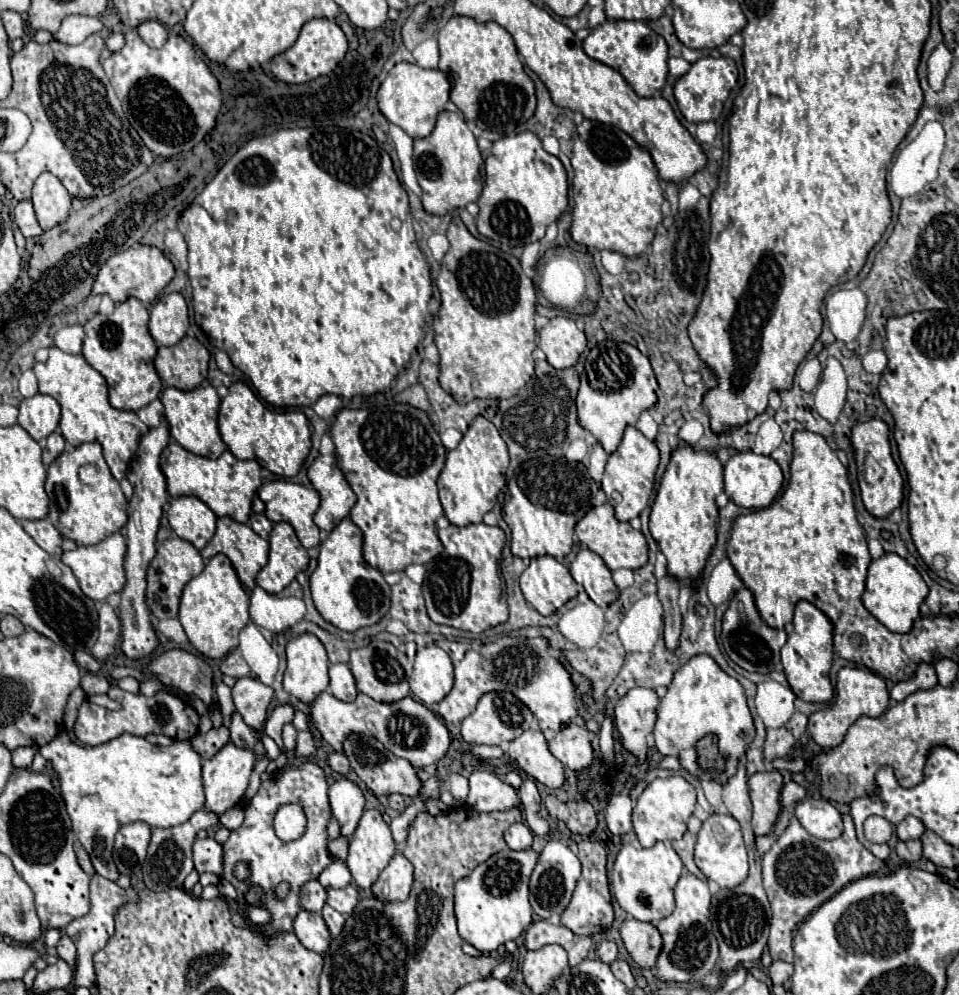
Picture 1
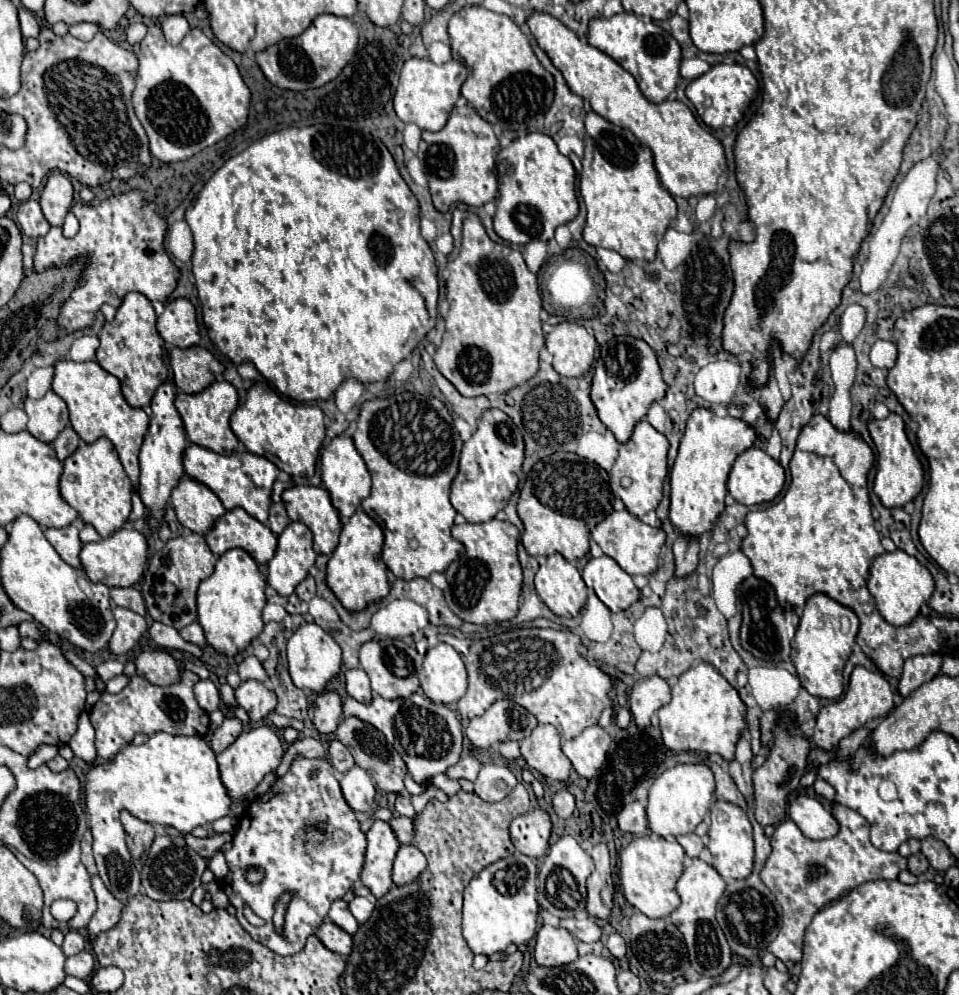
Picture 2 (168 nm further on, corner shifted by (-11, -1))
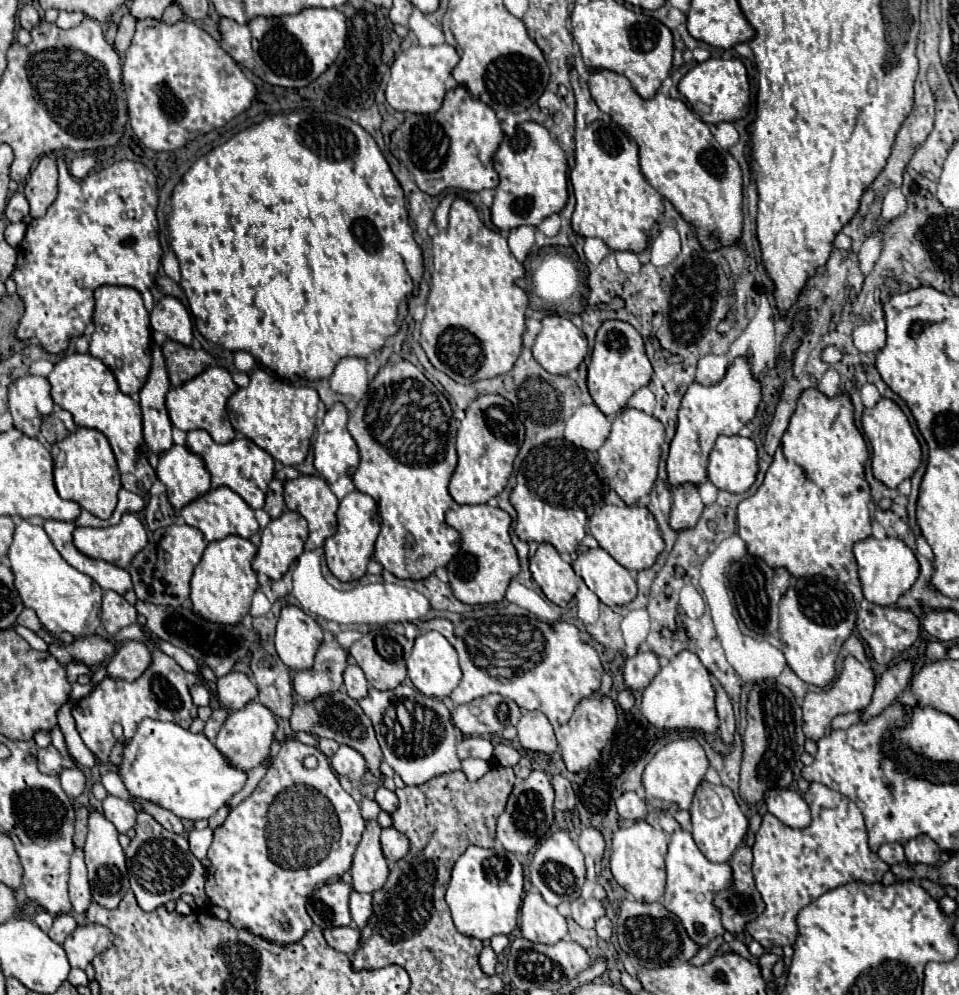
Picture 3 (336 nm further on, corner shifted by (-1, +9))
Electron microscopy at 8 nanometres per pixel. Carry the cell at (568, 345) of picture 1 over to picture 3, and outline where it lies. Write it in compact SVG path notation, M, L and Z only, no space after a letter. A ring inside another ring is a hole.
M548 314L542 320L542 330L536 336L532 354L550 374L568 374L586 358L588 340L570 318Z

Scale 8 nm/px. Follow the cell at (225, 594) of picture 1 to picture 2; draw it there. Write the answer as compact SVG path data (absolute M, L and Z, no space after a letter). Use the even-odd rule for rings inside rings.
M242 548L224 552L212 576L200 582L198 588L198 622L204 628L206 642L228 656L242 652L264 628L262 608L266 604L264 596L266 578L258 562Z

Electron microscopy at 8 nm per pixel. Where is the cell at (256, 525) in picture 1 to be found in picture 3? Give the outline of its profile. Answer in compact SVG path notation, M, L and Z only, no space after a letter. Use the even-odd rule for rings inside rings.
M272 480L268 484L268 492L266 492L266 504L264 504L264 510L276 518L282 514L284 510L284 500L282 500L282 480Z

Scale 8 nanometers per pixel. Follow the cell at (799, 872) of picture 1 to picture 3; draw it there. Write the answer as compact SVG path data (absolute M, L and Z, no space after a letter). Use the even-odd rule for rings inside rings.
M814 782L808 792L804 792L804 800L812 810L812 824L808 828L794 830L782 824L776 816L764 814L752 846L752 874L766 910L752 920L746 930L764 948L792 946L798 934L798 912L824 892L852 880L862 880L868 884L880 882L890 870L890 866L868 848L862 812L850 798Z

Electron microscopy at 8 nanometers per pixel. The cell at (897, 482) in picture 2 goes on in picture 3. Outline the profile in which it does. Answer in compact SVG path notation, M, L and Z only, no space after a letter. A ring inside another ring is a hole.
M882 398L874 408L866 408L862 414L862 428L872 446L872 472L888 488L896 488L902 480L910 478L922 460L920 444L912 432L912 426L900 406L888 398Z

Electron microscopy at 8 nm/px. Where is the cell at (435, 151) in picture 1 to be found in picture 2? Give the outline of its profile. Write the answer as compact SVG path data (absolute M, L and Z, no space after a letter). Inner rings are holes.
M470 104L454 108L442 130L422 132L416 156L424 168L434 208L438 212L446 212L454 202L482 206L494 200L498 194L498 178L496 178L498 152L500 142L492 126Z

